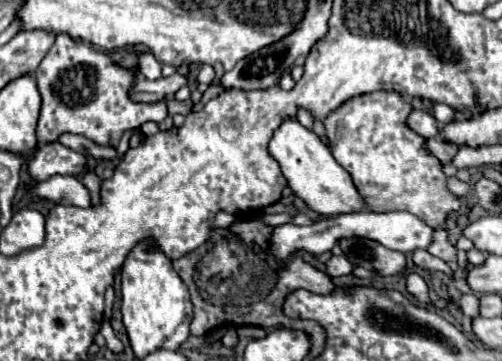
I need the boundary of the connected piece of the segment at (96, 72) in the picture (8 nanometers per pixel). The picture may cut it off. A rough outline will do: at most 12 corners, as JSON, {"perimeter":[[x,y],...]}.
{"perimeter":[[58,35],[36,71],[40,145],[118,147],[168,117],[130,101],[136,75]]}

